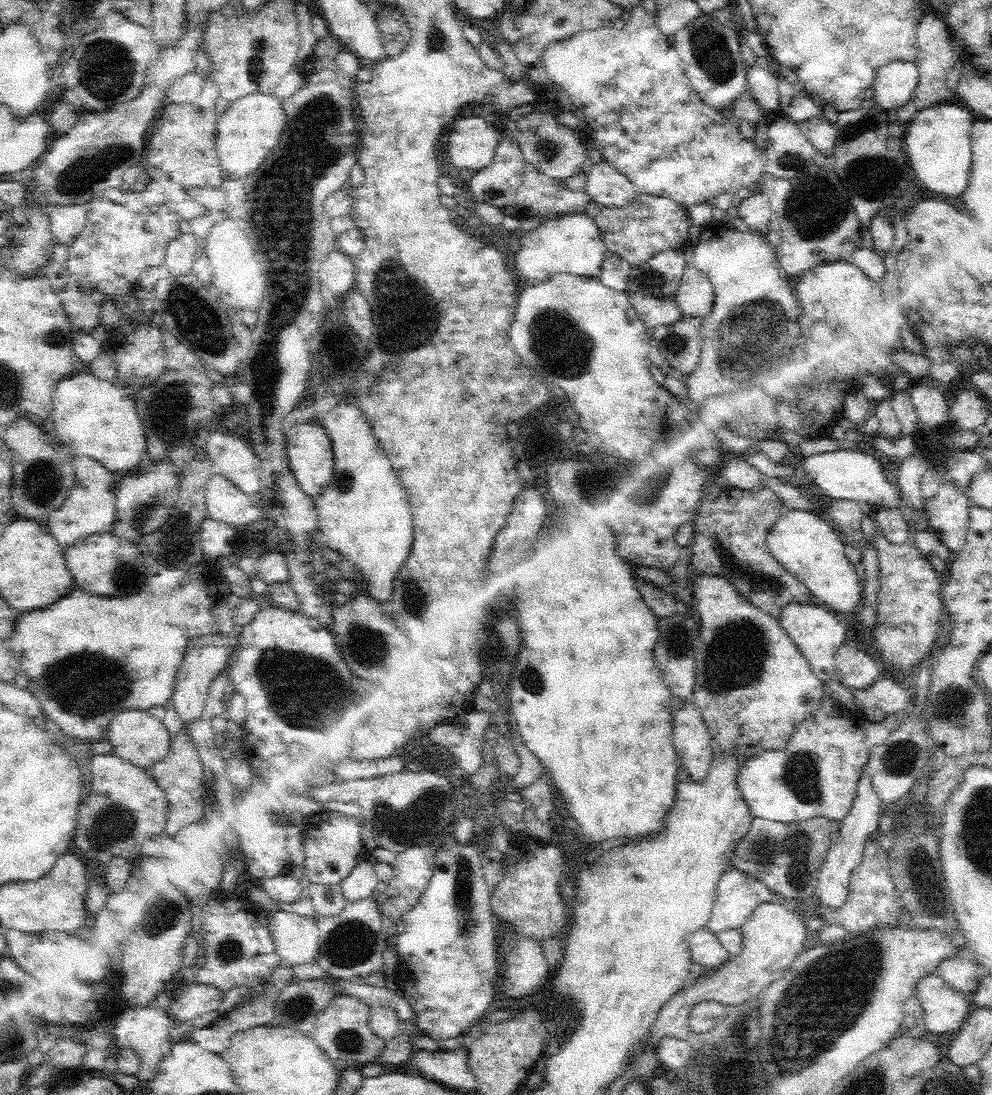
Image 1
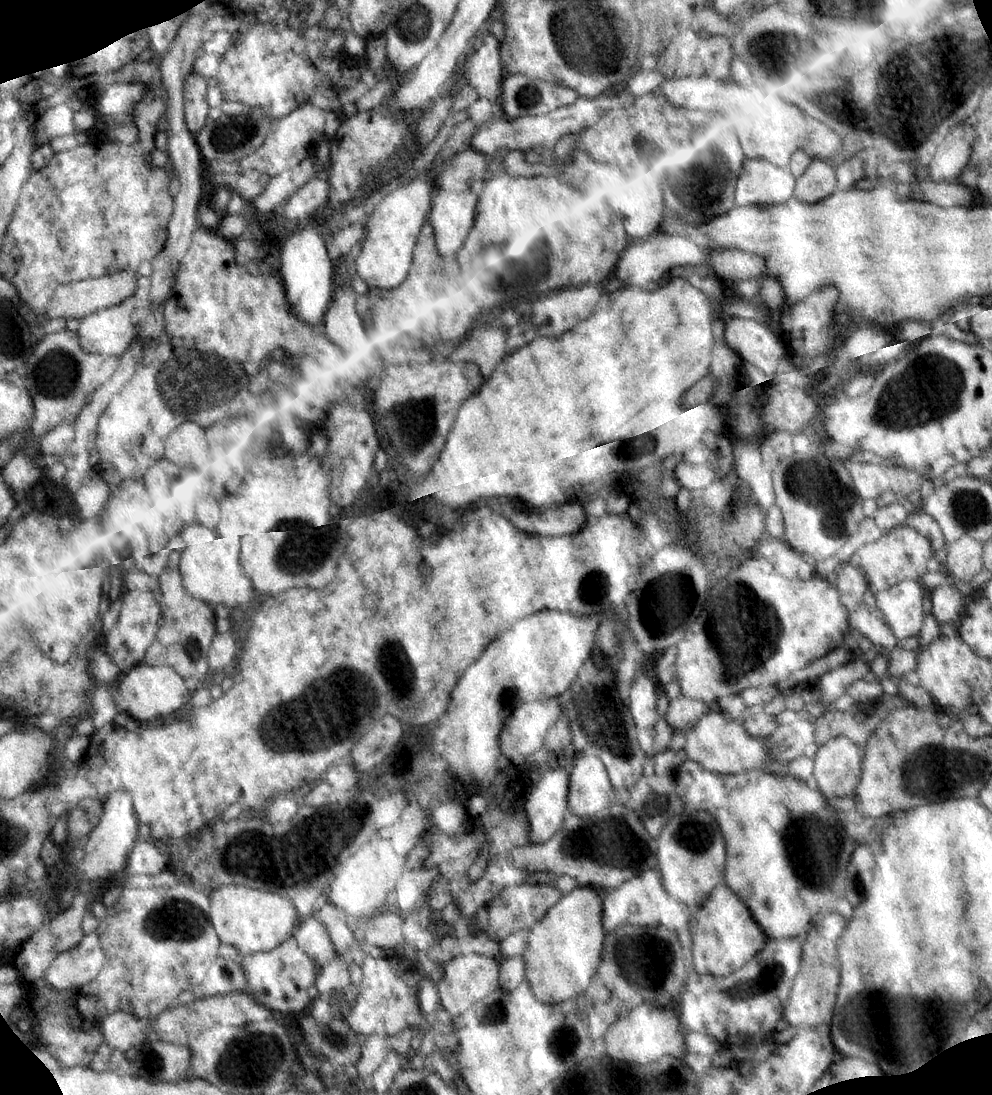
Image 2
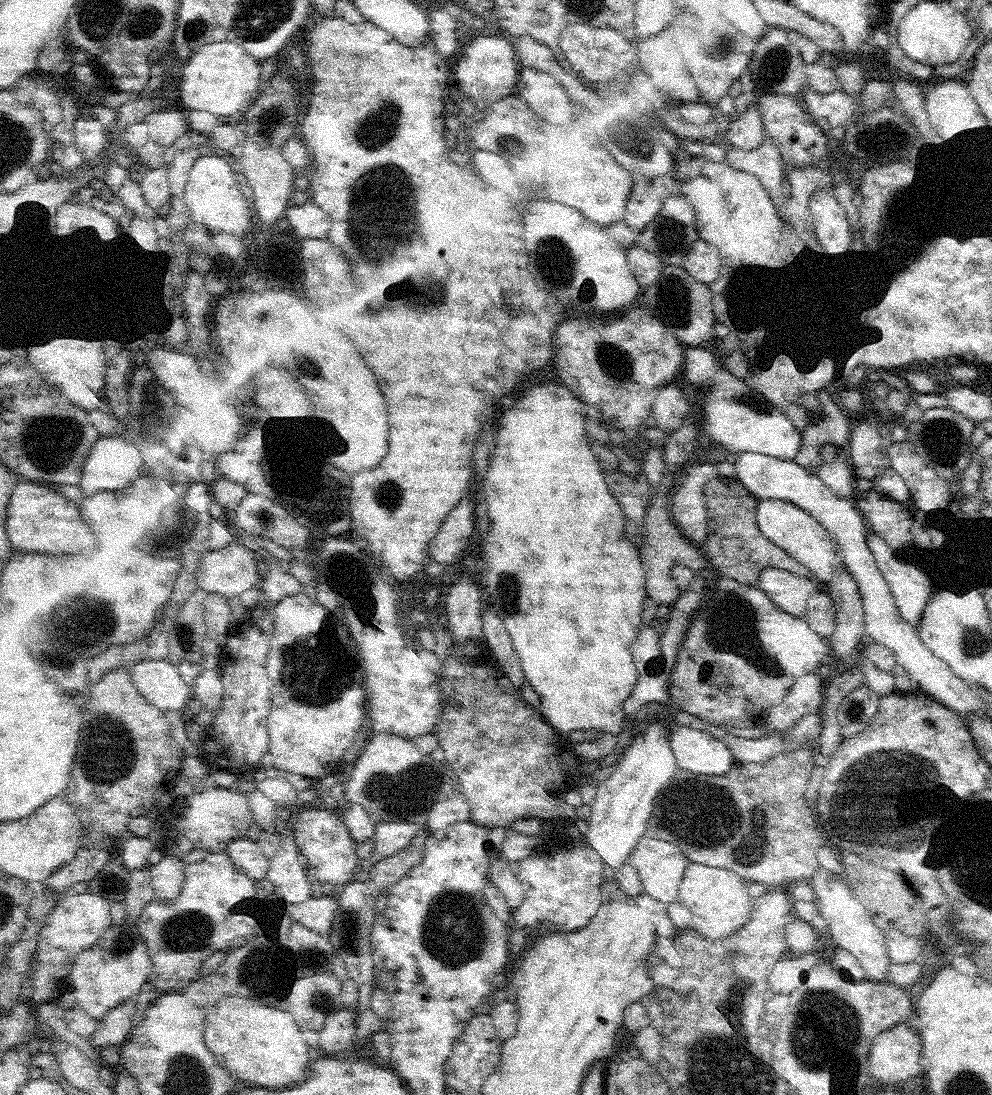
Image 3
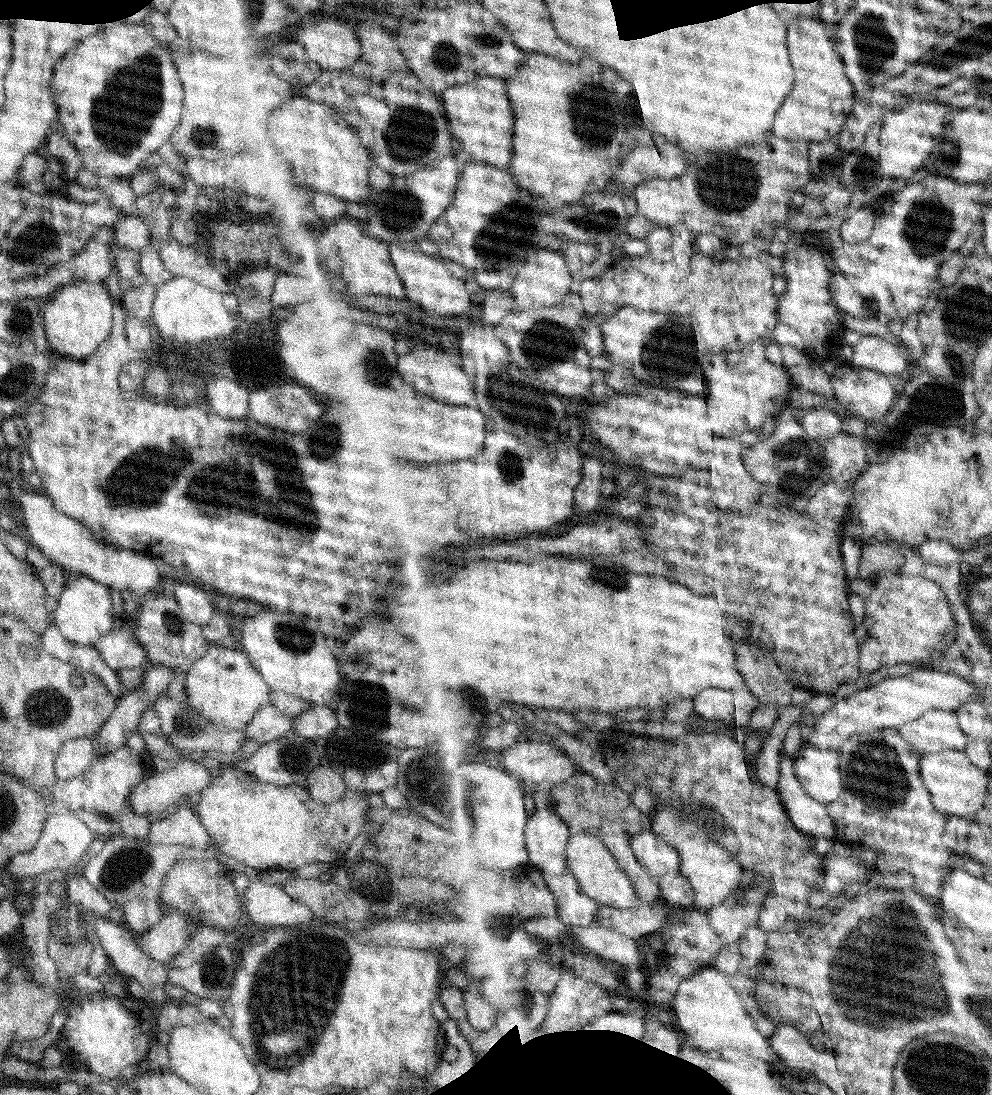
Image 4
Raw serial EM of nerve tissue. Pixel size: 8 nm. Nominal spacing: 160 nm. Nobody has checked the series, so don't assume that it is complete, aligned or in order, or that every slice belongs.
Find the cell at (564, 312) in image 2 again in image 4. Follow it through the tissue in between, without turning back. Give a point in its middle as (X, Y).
(712, 703)

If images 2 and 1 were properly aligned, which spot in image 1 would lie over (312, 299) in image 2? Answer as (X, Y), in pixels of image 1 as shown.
(796, 466)

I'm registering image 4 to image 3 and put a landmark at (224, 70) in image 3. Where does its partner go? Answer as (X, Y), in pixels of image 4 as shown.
(72, 336)

